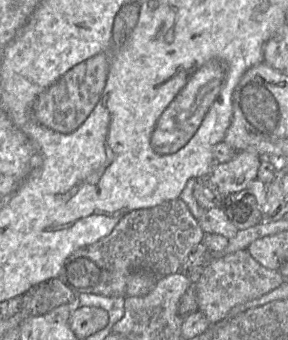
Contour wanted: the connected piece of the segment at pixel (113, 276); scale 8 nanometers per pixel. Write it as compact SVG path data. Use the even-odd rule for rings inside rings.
M177 198L174 200L163 202L159 205L156 205L151 208L140 208L137 210L133 210L126 214L114 227L111 233L97 242L94 242L88 246L80 248L73 252L68 258L66 258L61 271L58 275L58 278L67 285L72 291L74 291L77 295L81 293L90 293L96 294L106 297L118 297L124 296L126 297L126 283L129 275L136 271L136 270L147 270L151 271L156 274L158 277L164 277L166 275L170 275L173 273L179 273L181 266L184 264L185 260L187 259L188 255L191 251L202 242L205 232L199 226L197 220L191 214L189 208L187 207L186 203L183 202L181 199Z

